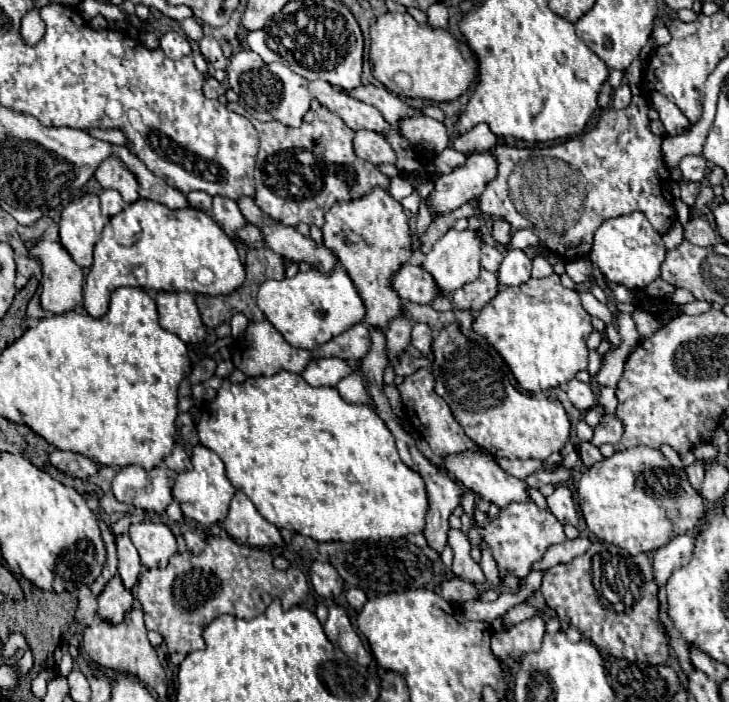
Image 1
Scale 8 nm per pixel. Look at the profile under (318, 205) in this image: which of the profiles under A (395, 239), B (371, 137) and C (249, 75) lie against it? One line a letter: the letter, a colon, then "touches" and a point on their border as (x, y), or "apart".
A: touches (353, 200)
B: touches (358, 156)
C: touches (271, 120)

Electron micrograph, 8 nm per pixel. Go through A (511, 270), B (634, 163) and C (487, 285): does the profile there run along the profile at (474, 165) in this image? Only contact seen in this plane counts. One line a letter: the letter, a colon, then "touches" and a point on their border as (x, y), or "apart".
A: apart
B: touches (493, 178)
C: apart

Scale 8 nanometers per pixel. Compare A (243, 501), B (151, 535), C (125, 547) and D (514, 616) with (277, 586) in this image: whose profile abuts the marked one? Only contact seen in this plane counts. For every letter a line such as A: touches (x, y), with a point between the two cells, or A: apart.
A: touches (245, 544)
B: touches (165, 564)
C: touches (137, 580)
D: apart

